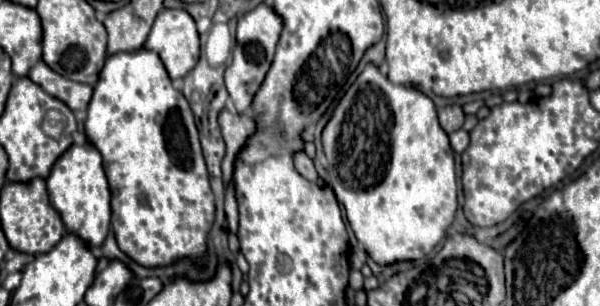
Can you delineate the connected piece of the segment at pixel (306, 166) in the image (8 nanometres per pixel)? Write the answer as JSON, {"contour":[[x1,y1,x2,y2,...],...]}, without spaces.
{"contour":[[295,152,295,154,293,154,293,162,295,162,295,170,297,170,303,178,307,178,307,180,311,180,311,182,317,180,315,166,313,166,311,158,309,158,305,152]]}

